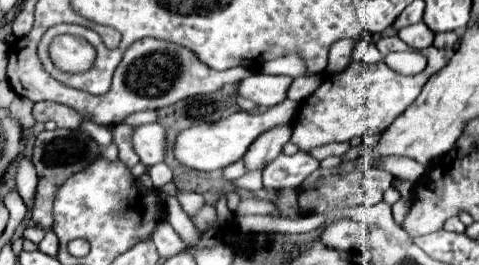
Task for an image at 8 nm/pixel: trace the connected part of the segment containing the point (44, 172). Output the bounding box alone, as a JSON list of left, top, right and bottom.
[33,128,99,228]

